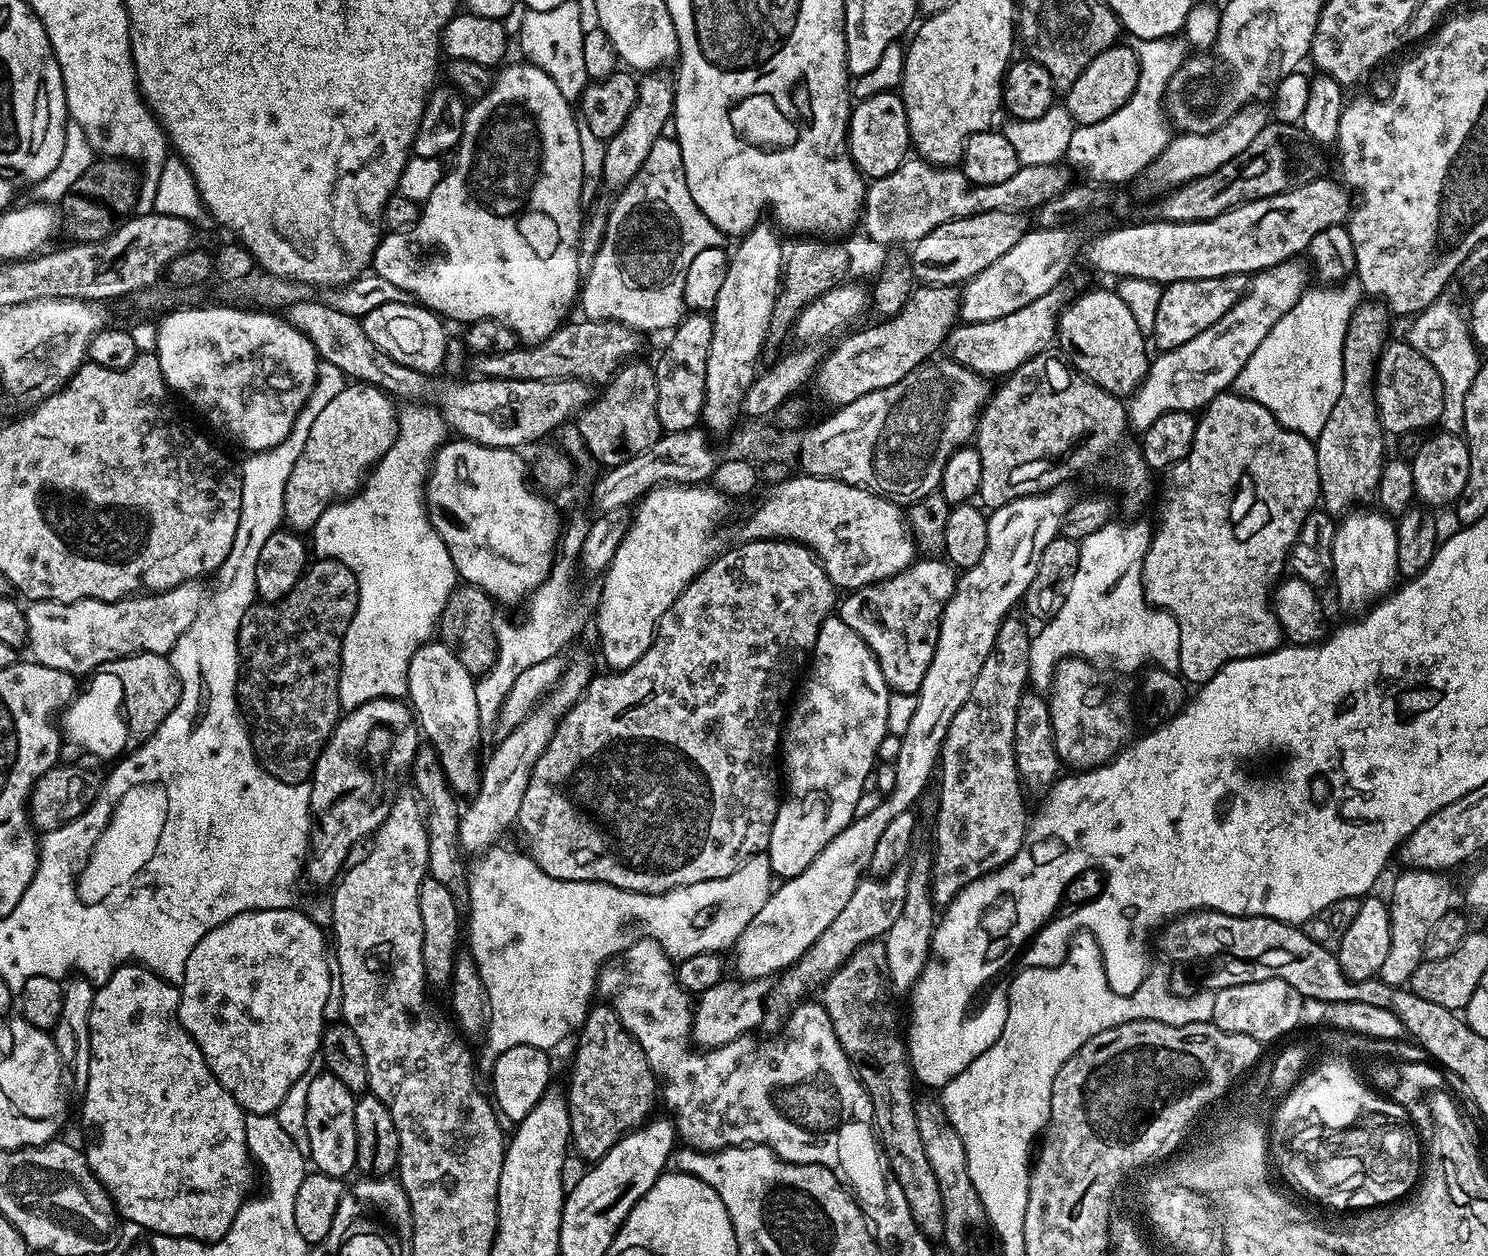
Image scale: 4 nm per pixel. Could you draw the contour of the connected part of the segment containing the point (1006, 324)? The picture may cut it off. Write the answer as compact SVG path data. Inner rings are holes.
M1063 287L1042 294L1042 298L1034 298L1030 306L1022 306L1022 310L1014 310L1014 314L1006 314L1006 318L994 318L994 322L981 324L957 323L948 333L946 356L964 368L979 372L985 378L992 376L1007 377L1009 372L1018 370L1030 358L1047 353L1057 339L1056 326L1060 322L1060 314L1069 303L1070 296L1064 293Z

